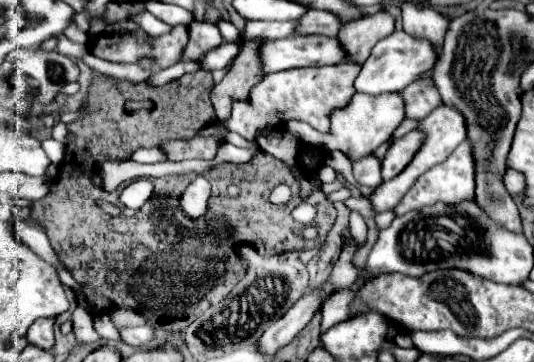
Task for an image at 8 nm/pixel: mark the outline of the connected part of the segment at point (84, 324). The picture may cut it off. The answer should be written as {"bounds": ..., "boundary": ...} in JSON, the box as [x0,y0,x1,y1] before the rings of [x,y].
{"bounds":[72,306,102,344],"boundary":[[[80,306],[74,310],[72,314],[72,326],[74,326],[74,334],[78,338],[78,342],[88,342],[88,344],[98,344],[102,342],[102,338],[94,332],[92,328],[92,318],[90,314],[86,314]]]}

